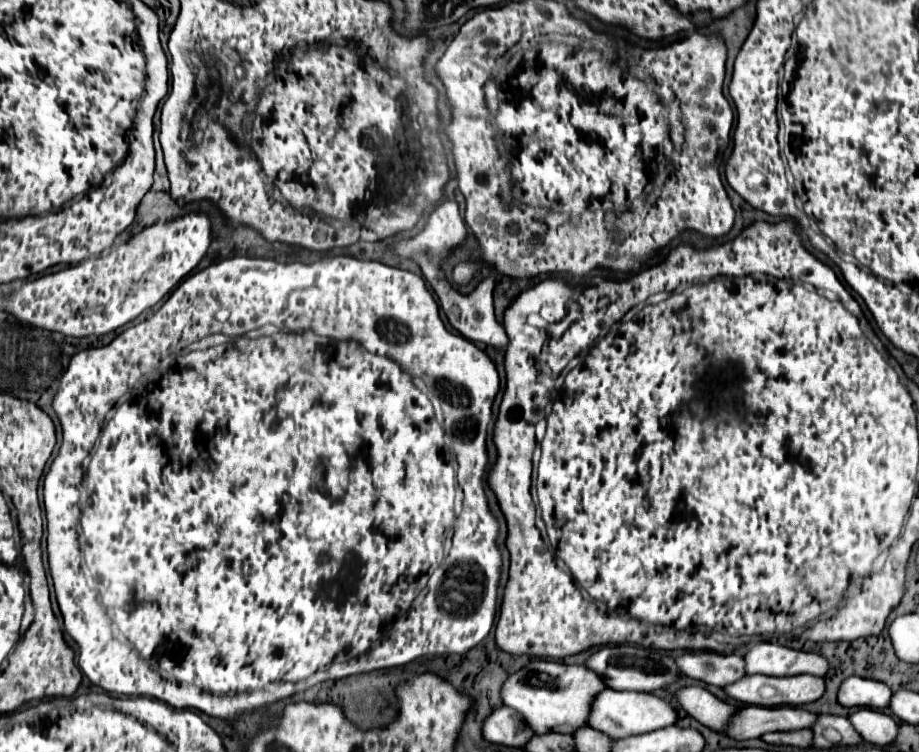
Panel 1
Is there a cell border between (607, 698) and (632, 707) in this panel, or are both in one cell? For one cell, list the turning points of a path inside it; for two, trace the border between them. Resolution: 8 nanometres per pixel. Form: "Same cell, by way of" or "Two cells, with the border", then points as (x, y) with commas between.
Same cell, by way of (618, 708)

